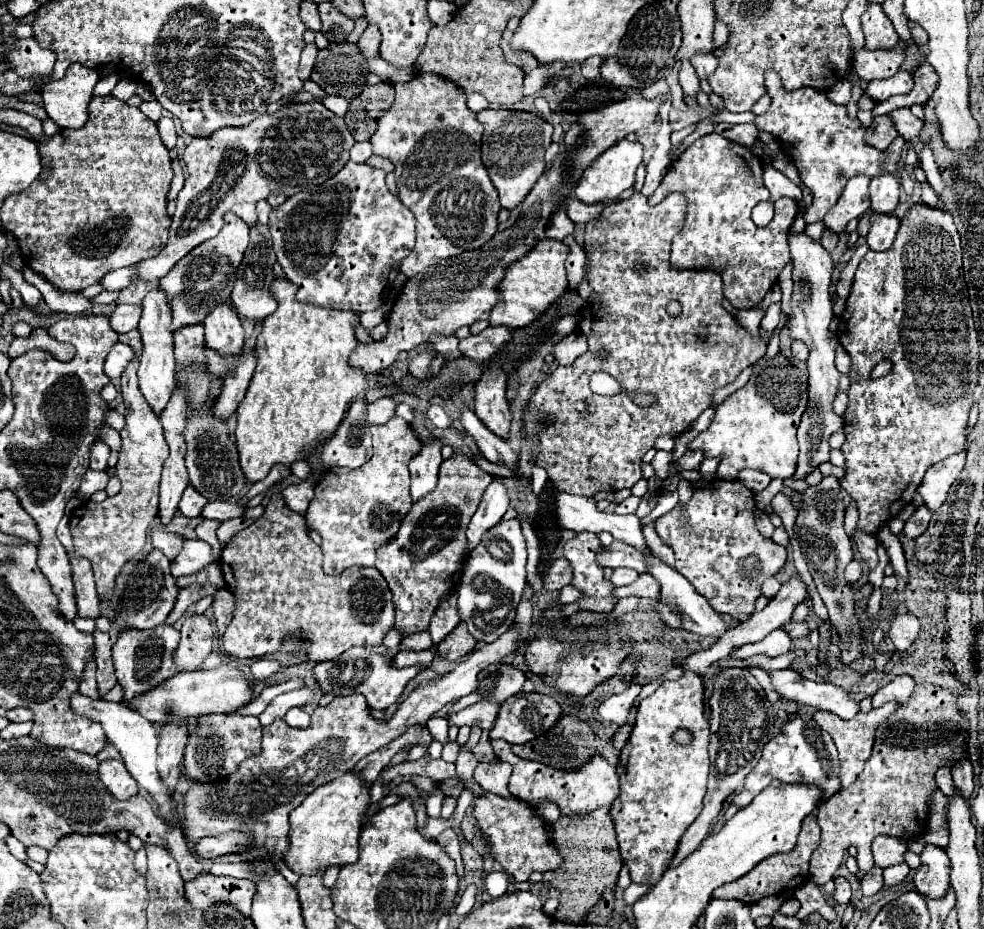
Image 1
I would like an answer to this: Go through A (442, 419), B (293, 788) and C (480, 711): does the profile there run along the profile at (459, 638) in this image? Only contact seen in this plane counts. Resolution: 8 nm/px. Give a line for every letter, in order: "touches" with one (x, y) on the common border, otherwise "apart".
A: apart
B: touches (464, 656)
C: apart

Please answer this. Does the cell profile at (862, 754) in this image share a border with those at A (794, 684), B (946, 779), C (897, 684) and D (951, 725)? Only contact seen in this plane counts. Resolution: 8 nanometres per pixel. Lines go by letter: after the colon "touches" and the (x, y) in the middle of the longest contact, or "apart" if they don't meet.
A: touches (835, 714)
B: apart
C: touches (885, 703)
D: touches (872, 747)

